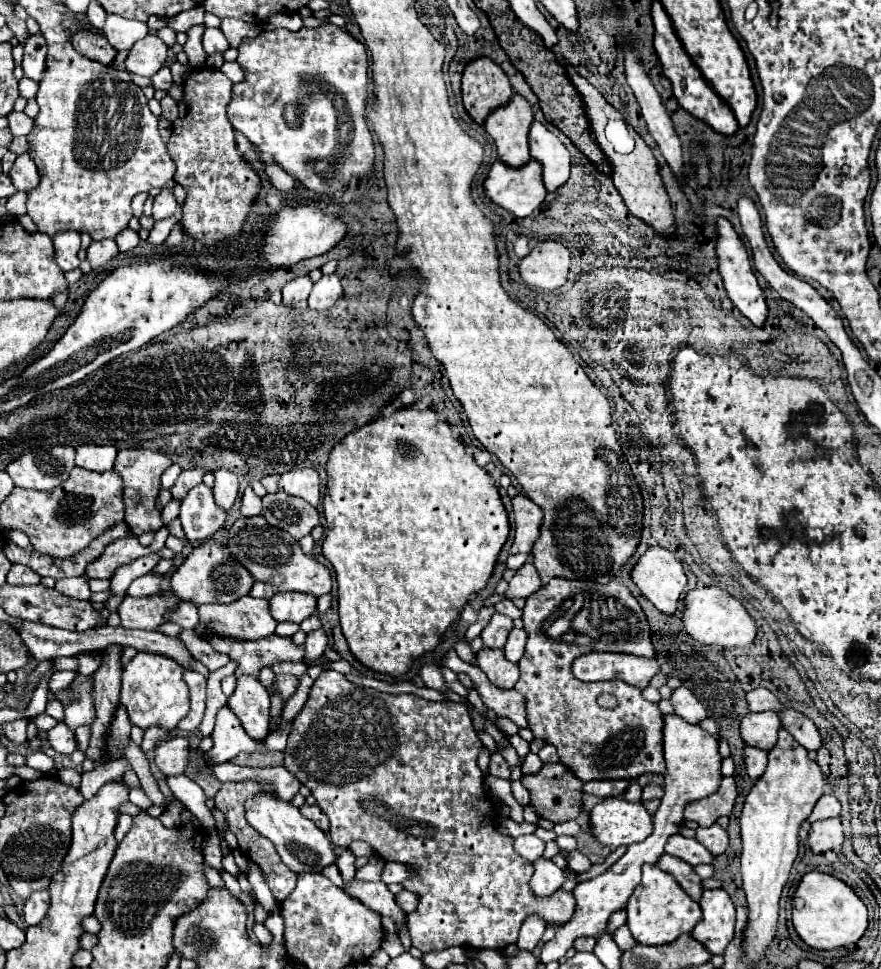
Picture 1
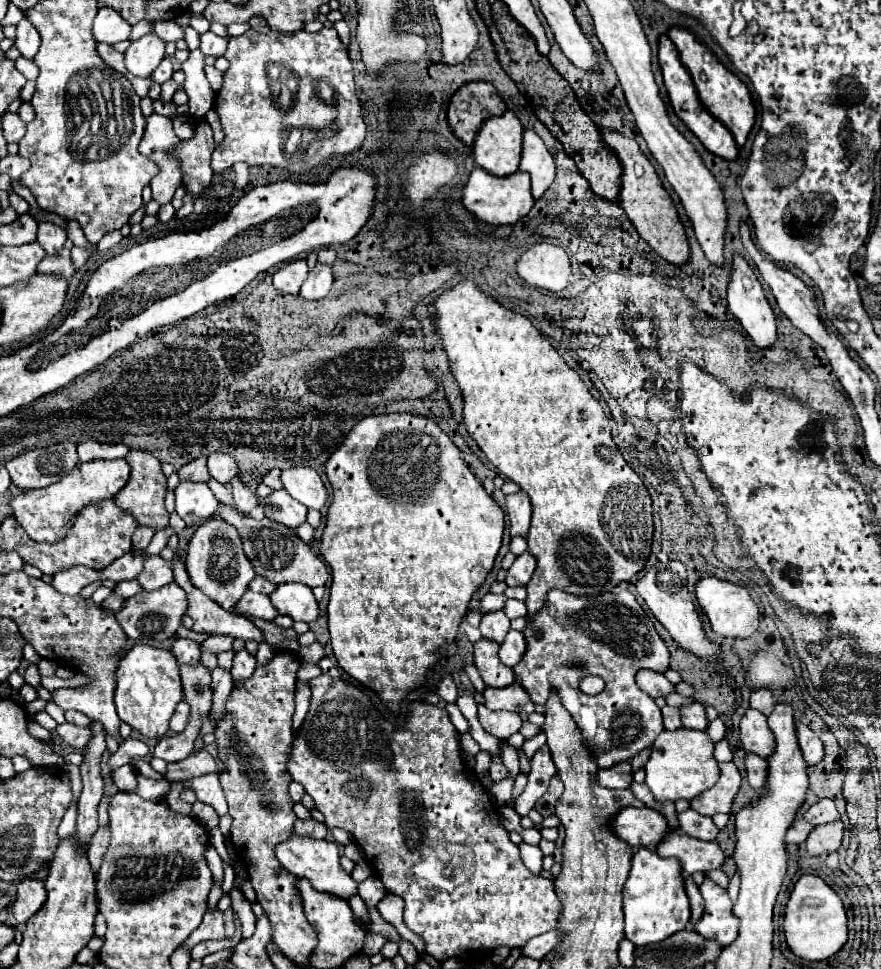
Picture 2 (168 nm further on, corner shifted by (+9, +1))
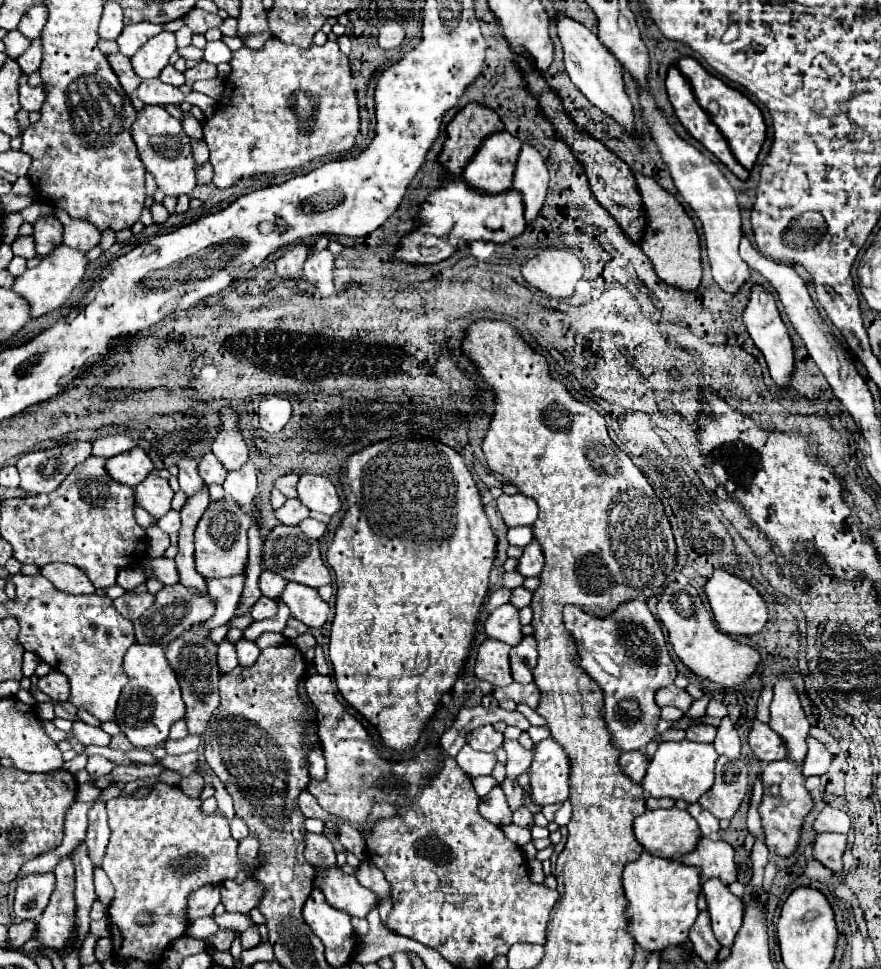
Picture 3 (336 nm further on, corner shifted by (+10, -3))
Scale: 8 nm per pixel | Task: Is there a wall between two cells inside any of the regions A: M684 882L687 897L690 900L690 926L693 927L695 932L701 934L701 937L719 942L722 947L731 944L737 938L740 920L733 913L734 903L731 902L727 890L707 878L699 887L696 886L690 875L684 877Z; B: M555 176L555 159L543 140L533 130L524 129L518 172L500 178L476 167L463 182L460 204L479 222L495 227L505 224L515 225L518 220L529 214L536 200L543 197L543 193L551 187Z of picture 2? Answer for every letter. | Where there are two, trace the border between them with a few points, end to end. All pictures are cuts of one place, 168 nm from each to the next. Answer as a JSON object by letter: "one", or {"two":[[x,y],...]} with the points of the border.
{"A":{"two":[[698,887],[703,900],[703,910],[692,926]]},"B":{"two":[[518,171],[523,171],[528,175],[530,193],[535,201]]}}

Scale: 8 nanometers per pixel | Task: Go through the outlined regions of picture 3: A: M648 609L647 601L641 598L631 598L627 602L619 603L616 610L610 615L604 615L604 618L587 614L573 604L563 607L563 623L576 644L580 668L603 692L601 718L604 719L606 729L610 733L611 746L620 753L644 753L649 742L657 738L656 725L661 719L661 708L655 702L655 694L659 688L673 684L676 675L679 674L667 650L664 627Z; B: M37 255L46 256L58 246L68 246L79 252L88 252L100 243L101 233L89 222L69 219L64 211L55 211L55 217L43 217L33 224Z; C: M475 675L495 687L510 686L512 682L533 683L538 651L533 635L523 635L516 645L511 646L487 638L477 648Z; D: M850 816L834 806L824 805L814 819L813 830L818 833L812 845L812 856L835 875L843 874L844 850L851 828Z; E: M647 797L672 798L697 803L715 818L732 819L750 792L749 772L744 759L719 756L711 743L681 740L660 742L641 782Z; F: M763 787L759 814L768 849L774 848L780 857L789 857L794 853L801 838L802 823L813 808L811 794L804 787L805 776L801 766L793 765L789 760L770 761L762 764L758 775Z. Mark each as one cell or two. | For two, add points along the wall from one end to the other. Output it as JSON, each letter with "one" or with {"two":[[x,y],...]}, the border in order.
{"A":"one","B":{"two":[[55,217],[63,226],[63,244]]},"C":{"two":[[511,647],[508,653],[508,665],[510,675],[514,681]]},"D":{"two":[[818,833],[822,831],[846,833]]},"E":{"two":[[719,756],[715,760],[714,780],[711,787],[697,800],[697,803]]},"F":"one"}

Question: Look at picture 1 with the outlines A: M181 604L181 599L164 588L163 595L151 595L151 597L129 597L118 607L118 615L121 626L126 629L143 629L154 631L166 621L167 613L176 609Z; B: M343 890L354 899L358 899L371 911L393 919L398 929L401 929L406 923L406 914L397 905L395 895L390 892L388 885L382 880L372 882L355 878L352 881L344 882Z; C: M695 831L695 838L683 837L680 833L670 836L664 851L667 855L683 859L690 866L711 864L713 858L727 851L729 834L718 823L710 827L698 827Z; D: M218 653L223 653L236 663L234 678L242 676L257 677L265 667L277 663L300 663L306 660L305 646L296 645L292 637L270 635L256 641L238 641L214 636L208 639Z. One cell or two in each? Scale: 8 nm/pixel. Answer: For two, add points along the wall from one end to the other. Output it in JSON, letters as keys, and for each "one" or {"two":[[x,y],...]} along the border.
{"A":"one","B":"one","C":{"two":[[694,838],[704,847],[713,857]]},"D":"one"}

